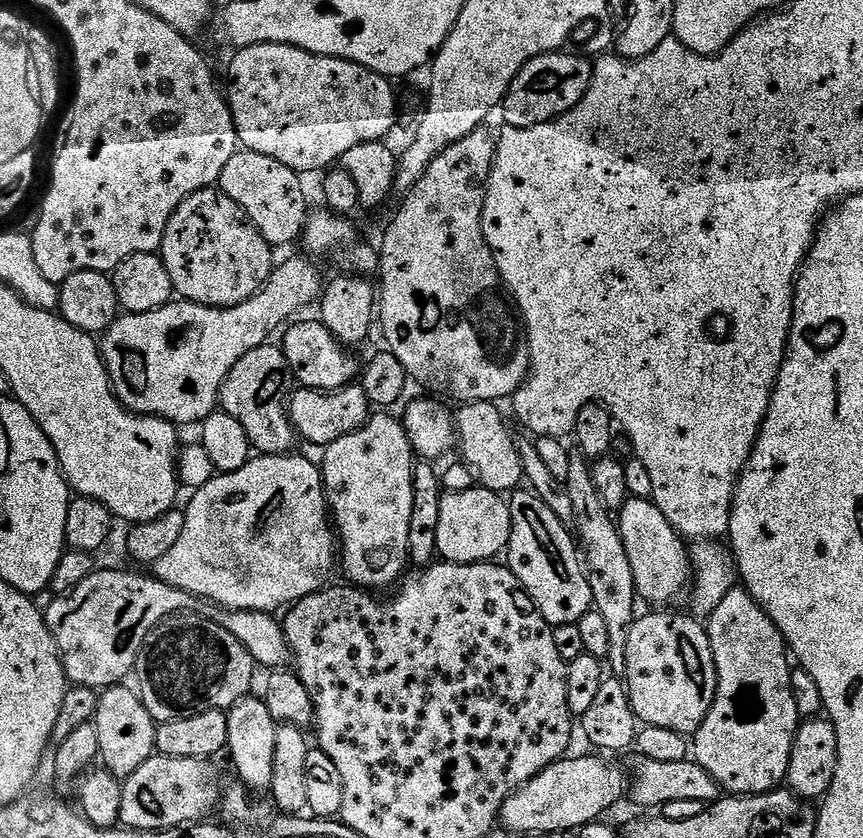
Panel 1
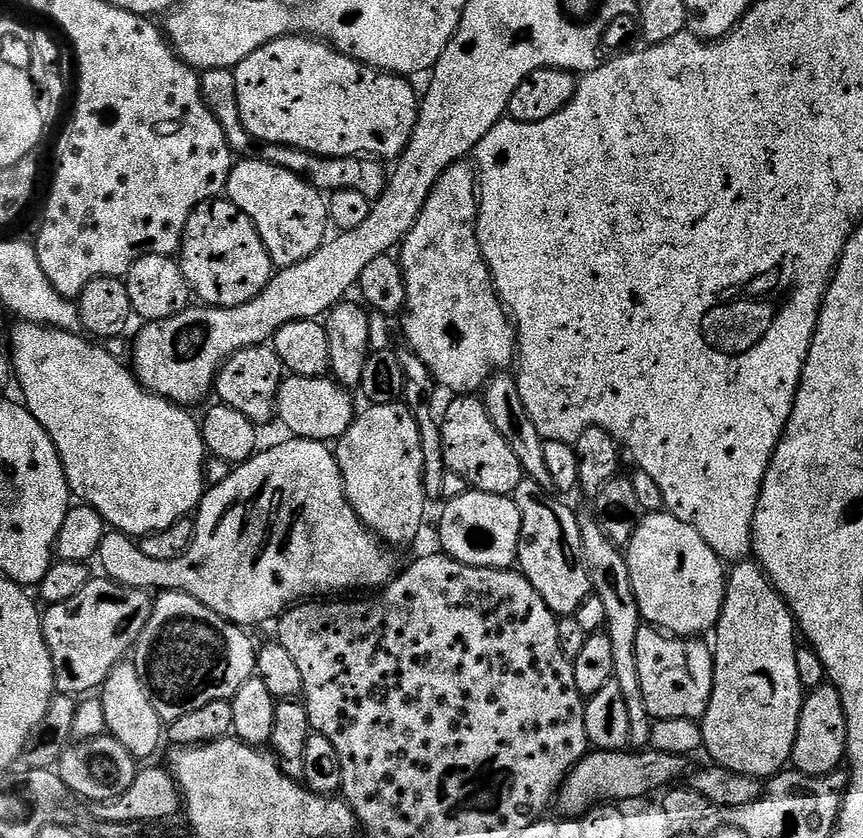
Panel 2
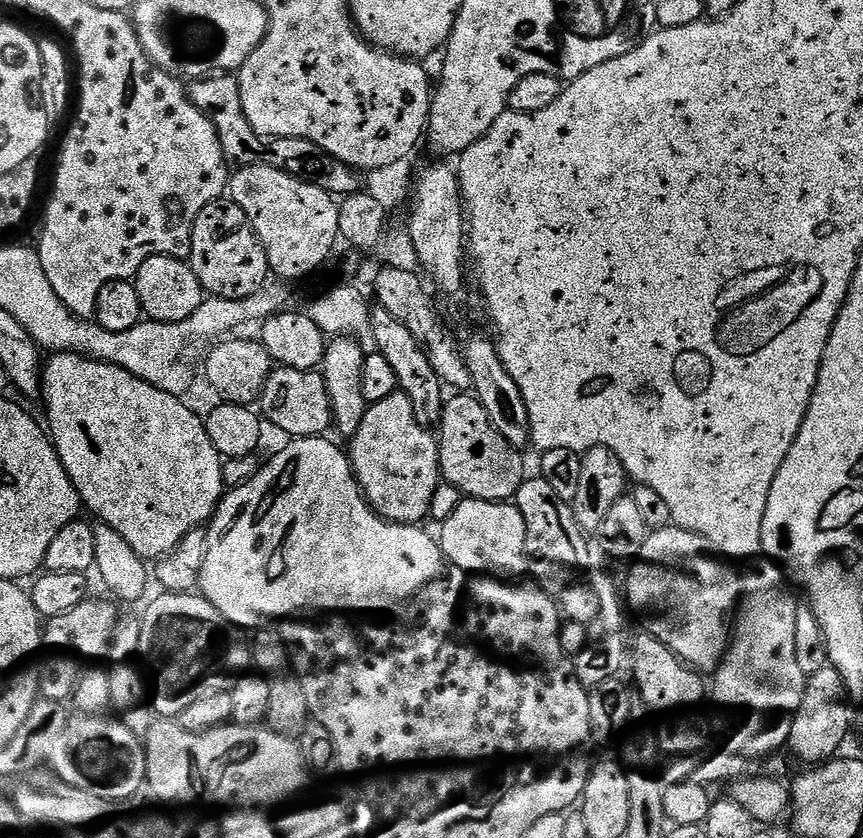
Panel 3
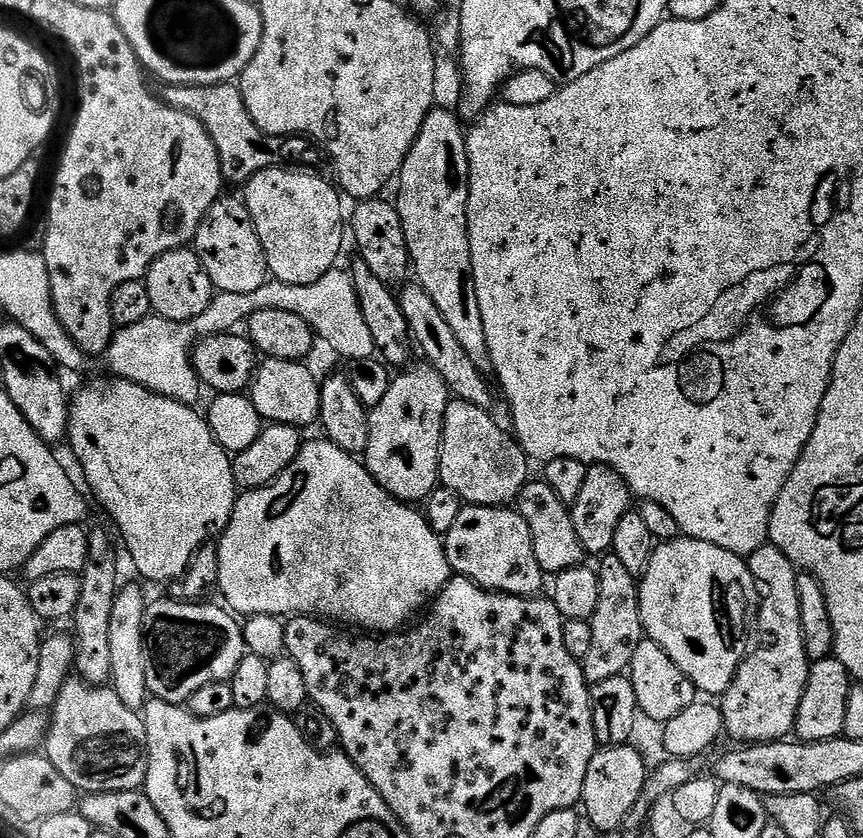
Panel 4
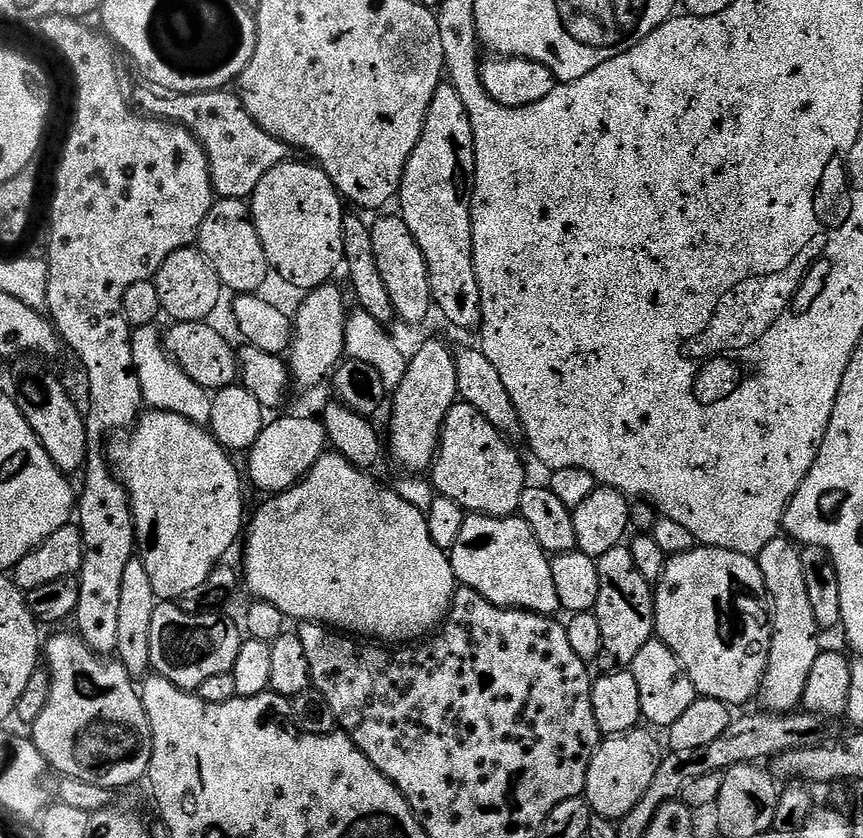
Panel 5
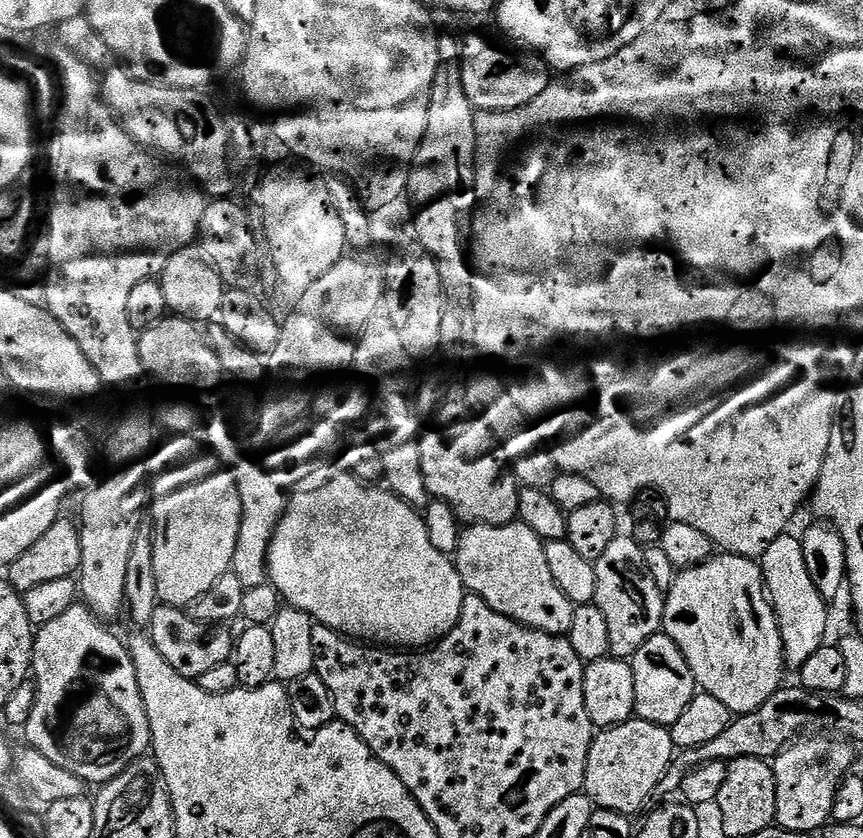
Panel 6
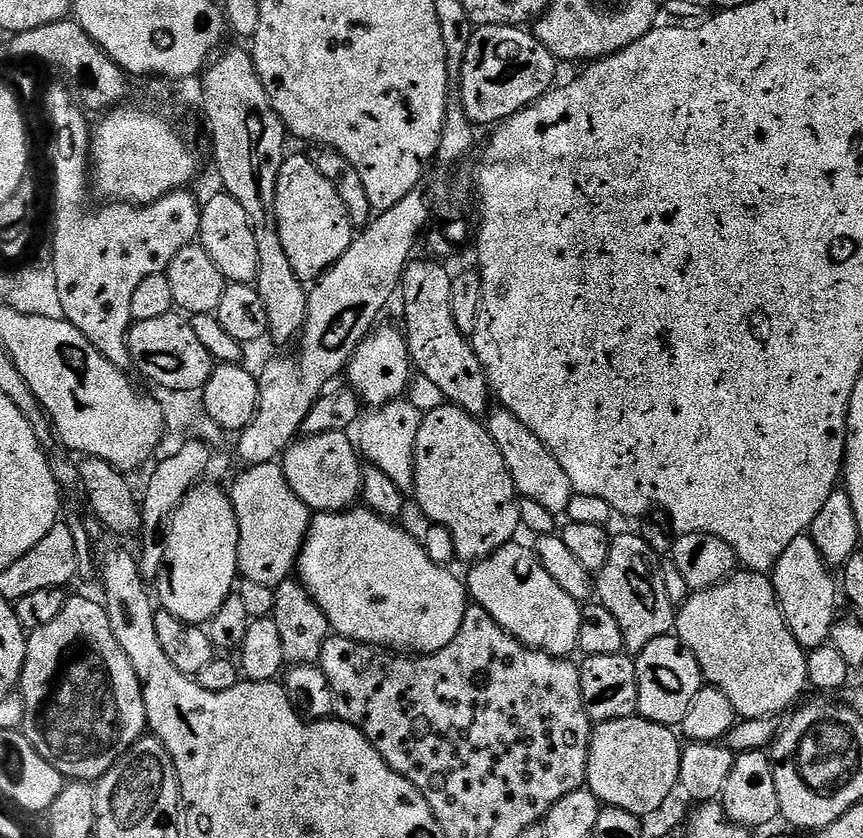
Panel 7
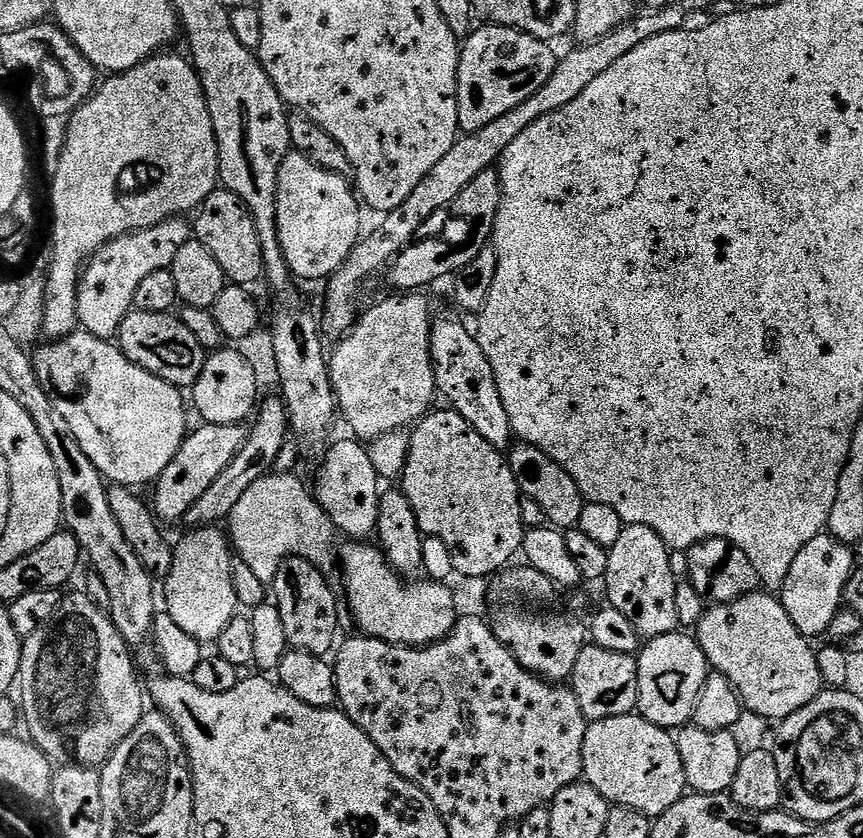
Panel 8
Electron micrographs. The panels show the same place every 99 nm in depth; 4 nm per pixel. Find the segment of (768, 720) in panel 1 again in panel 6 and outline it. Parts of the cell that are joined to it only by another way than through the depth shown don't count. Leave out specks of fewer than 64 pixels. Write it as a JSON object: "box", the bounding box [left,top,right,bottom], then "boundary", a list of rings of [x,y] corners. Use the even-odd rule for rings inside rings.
{"box":[758,534,829,670],"boundary":[[[785,534],[774,538],[766,546],[758,563],[764,575],[764,586],[768,593],[768,603],[776,611],[776,621],[780,627],[780,637],[784,647],[784,662],[789,669],[798,670],[819,648],[825,647],[828,636],[829,601],[818,594],[810,573],[806,570],[806,557],[802,555],[801,537]]]}

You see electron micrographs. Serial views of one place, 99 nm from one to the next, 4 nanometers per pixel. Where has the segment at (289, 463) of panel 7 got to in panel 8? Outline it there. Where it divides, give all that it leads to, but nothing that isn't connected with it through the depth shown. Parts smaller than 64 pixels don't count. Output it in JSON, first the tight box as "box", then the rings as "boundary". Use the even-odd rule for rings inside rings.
{"box":[314,439,382,538],"boundary":[[[347,439],[338,441],[336,445],[333,443],[323,453],[324,461],[316,472],[314,495],[333,526],[343,535],[345,532],[348,538],[368,538],[376,531],[382,480],[370,460],[367,447],[359,439]]]}

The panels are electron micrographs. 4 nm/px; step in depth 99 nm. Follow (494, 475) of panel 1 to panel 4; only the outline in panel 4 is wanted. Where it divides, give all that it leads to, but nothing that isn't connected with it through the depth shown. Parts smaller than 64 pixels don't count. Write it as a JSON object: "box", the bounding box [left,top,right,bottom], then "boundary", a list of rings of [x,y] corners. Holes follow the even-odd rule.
{"box":[440,398,530,508],"boundary":[[[455,398],[449,399],[446,406],[440,443],[440,484],[454,490],[454,494],[458,494],[458,498],[468,506],[502,508],[511,505],[530,480],[528,456],[521,450],[520,443],[515,440],[513,433],[506,428],[504,432],[503,426],[491,416],[492,414],[487,408],[470,406],[470,402],[462,402]]]}

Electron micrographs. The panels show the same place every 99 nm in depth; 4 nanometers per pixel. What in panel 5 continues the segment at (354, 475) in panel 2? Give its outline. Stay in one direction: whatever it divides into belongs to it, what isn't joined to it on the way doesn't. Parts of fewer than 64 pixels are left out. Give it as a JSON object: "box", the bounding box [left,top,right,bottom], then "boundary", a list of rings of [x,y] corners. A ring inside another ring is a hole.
{"box":[386,340,460,474],"boundary":[[[428,340],[416,353],[411,353],[408,356],[408,369],[406,370],[406,378],[402,378],[402,382],[398,387],[394,389],[390,396],[390,408],[392,404],[392,421],[388,424],[388,436],[386,432],[386,448],[392,451],[392,456],[405,468],[403,470],[408,474],[424,474],[431,469],[432,462],[436,458],[436,450],[440,447],[440,427],[444,424],[444,419],[446,414],[452,408],[453,404],[457,403],[460,391],[458,390],[458,370],[456,369],[456,357],[454,355],[453,349],[448,349],[446,345],[440,340]]]}

